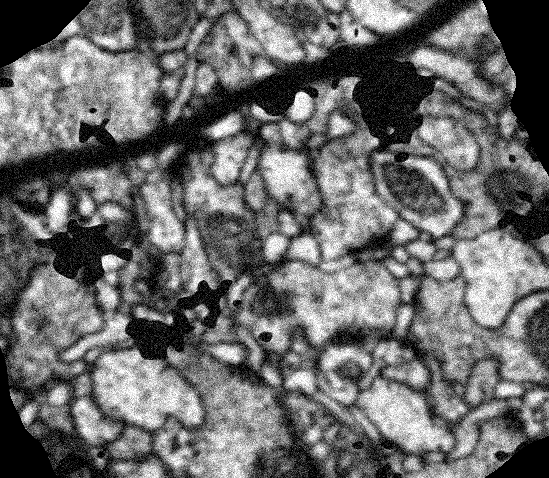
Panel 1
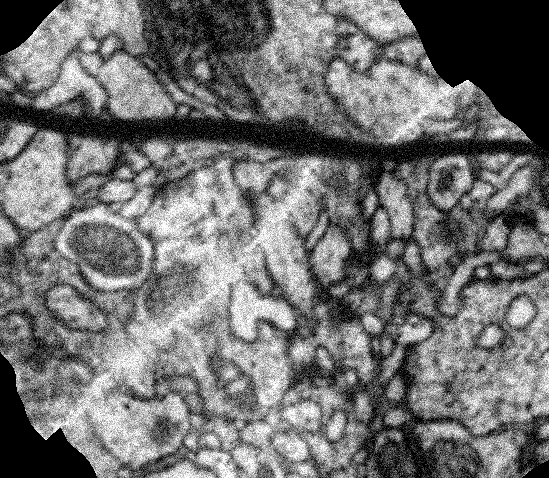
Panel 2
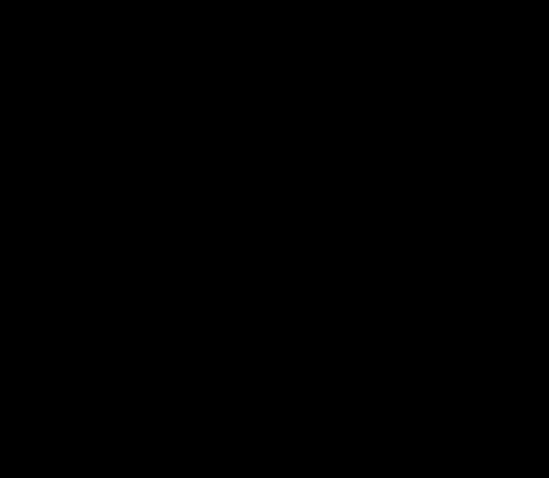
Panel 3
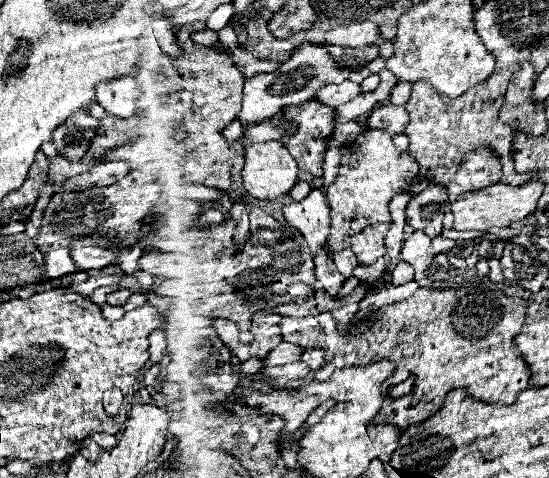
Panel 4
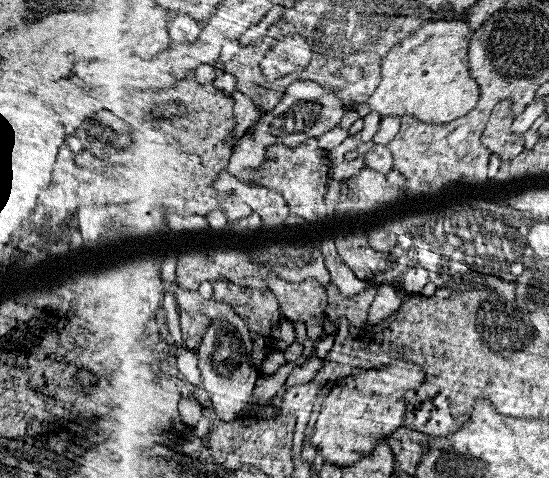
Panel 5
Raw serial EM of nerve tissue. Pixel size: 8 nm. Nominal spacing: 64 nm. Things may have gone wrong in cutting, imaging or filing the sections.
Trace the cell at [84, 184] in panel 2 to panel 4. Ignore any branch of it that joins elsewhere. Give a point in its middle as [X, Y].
[401, 96]

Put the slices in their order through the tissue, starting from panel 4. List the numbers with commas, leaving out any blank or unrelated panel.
4, 5, 1, 2

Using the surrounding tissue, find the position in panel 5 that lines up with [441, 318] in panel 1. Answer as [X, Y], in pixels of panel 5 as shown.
[424, 149]

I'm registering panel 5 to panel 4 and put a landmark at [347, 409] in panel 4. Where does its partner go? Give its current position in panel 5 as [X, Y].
[352, 385]

